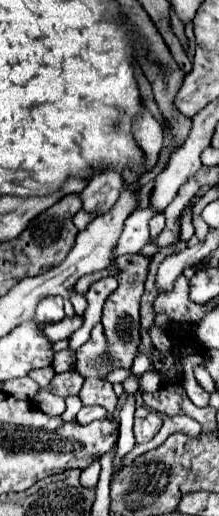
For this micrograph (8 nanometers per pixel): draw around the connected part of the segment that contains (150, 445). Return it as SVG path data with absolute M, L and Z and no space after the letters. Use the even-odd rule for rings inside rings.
M171 416L171 418L165 418L165 422L163 422L161 430L155 434L155 438L151 438L151 440L145 442L145 444L137 444L137 446L125 456L125 460L121 462L121 466L129 466L137 456L141 456L141 454L145 454L145 452L157 448L157 446L163 444L163 442L167 440L167 436L173 434L173 432L187 432L189 436L199 436L199 430L201 430L199 424L197 424L195 420L191 420L189 416Z

